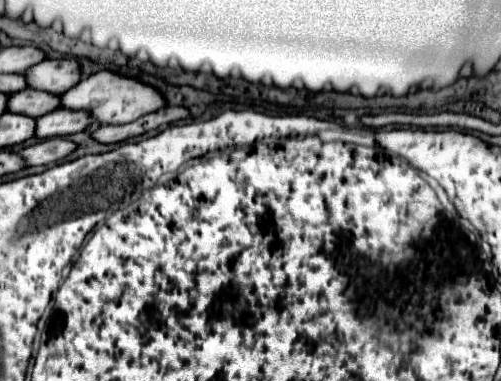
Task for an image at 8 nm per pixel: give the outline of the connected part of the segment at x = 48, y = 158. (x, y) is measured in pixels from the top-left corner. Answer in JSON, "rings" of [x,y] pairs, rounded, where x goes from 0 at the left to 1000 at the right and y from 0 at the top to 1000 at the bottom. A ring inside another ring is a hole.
{"rings":[[[106,360],[94,370],[82,370],[74,381],[38,391],[34,402],[54,423],[54,433],[98,433],[110,423],[130,417],[138,402],[146,402],[154,391],[154,375],[126,365],[126,360]]]}

